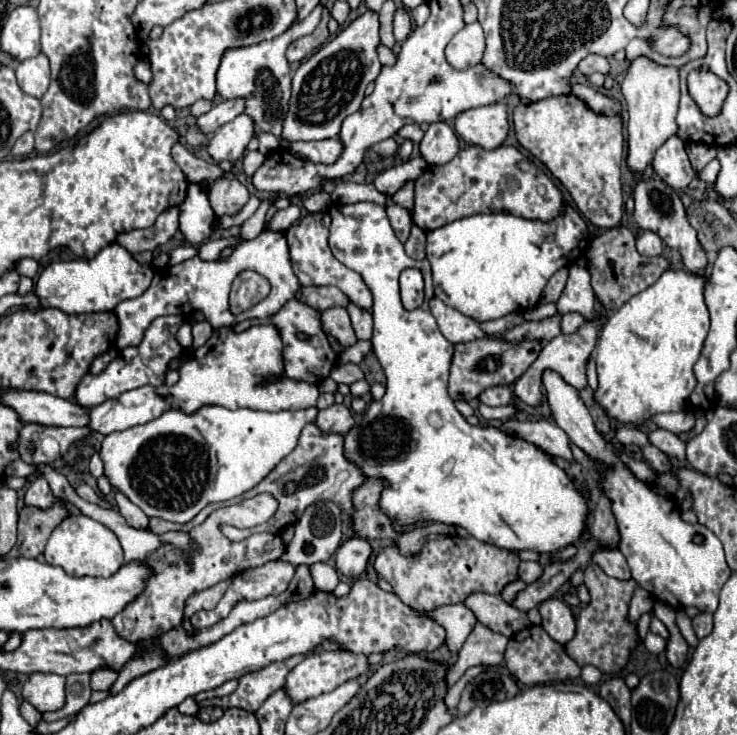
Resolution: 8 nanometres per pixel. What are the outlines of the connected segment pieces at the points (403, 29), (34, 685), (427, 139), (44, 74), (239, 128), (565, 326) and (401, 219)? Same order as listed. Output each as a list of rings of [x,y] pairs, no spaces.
[[[399,8],[399,10],[397,10],[393,26],[395,26],[395,38],[397,38],[397,40],[405,40],[405,38],[411,34],[413,22],[411,22],[411,16],[409,16],[409,12],[407,12],[405,8]]]
[[[31,674],[21,694],[39,712],[57,710],[65,704],[65,678],[59,674]]]
[[[435,122],[425,132],[421,144],[421,156],[431,164],[447,164],[459,152],[459,138],[447,122]]]
[[[41,52],[35,58],[27,58],[27,62],[19,62],[17,68],[19,88],[35,98],[41,98],[49,88],[49,58]]]
[[[239,114],[235,120],[223,124],[209,142],[209,154],[215,162],[241,158],[249,140],[255,134],[255,124],[249,114]]]
[[[565,314],[565,316],[561,318],[561,332],[563,332],[563,334],[573,334],[573,332],[577,332],[583,324],[585,324],[585,320],[583,320],[579,314]]]
[[[391,204],[385,208],[387,210],[387,218],[395,230],[395,236],[405,242],[407,236],[409,236],[409,230],[411,230],[411,214],[409,210],[405,210],[403,206],[397,206],[397,204]]]

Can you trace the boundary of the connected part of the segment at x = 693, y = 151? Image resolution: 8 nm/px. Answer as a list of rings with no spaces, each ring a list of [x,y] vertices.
[[[689,142],[687,144],[687,154],[689,154],[689,160],[691,160],[693,168],[697,172],[701,172],[703,166],[717,156],[717,150],[715,150],[715,146],[707,146],[703,142]]]

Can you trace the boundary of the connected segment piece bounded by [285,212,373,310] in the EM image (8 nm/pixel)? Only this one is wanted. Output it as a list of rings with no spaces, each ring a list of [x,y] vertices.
[[[317,212],[317,214],[303,216],[301,220],[297,220],[295,224],[291,224],[285,230],[285,238],[287,238],[287,244],[289,244],[289,256],[291,256],[291,262],[293,262],[295,276],[299,278],[301,286],[329,286],[329,284],[337,286],[341,292],[347,294],[347,298],[353,304],[357,304],[359,308],[371,310],[373,298],[371,298],[371,292],[365,286],[363,278],[357,272],[343,266],[337,258],[333,258],[333,254],[329,250],[329,244],[327,244],[329,224],[331,224],[329,214],[327,212]]]

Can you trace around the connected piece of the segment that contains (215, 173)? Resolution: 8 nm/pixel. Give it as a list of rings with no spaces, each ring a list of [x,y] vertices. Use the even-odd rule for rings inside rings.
[[[175,144],[171,148],[171,156],[173,160],[179,164],[179,168],[183,170],[183,174],[187,176],[189,182],[203,182],[207,180],[215,180],[219,176],[223,176],[223,170],[217,164],[209,164],[197,156],[193,156],[183,144]]]

